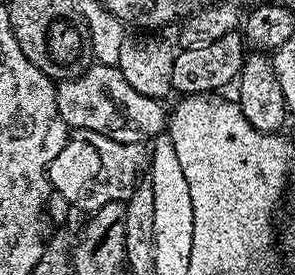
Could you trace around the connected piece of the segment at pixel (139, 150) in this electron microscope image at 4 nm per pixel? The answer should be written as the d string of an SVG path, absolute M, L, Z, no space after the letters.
M71 130L65 148L57 152L47 170L51 189L71 206L94 212L111 201L126 203L149 162L148 151L138 142L118 142L88 130Z

